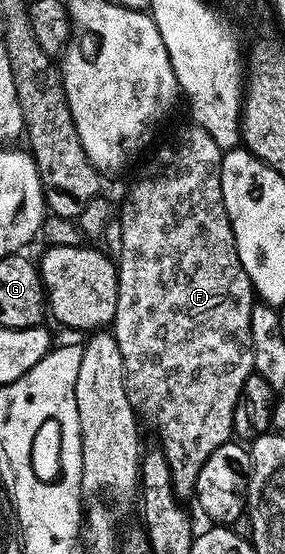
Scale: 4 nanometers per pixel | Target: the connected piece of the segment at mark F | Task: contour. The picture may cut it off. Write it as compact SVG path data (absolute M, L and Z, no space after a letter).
M188 126L170 144L165 144L153 156L149 164L149 173L125 196L125 205L119 208L119 219L122 224L123 252L115 260L117 266L117 305L111 331L119 346L119 354L123 354L123 370L125 371L125 389L133 411L142 421L153 427L157 435L156 443L161 453L167 458L167 466L171 466L171 482L175 494L182 498L192 497L197 490L199 470L203 470L203 462L211 458L219 446L230 443L233 436L233 411L239 402L239 394L243 390L243 382L254 375L253 339L251 338L251 310L255 303L253 283L247 278L247 270L243 270L243 262L239 262L239 254L235 246L235 234L229 221L229 215L223 202L221 189L221 158L223 149L217 145L215 138L196 126Z

